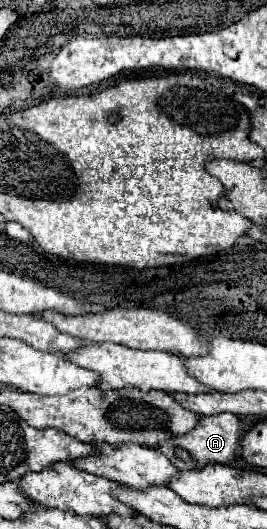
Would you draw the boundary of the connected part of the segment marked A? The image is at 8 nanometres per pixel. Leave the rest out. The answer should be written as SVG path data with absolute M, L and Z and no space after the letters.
M223 412L219 416L203 416L199 428L193 428L191 434L179 436L179 440L167 440L159 450L177 464L179 470L201 470L207 464L231 464L237 458L239 444L243 436L243 424L235 414Z

